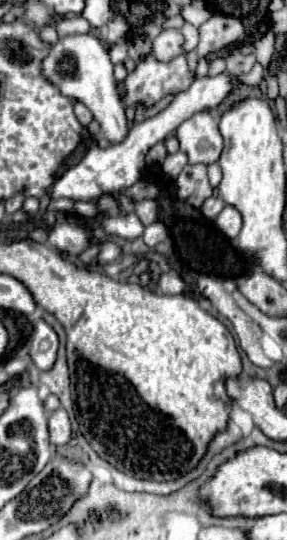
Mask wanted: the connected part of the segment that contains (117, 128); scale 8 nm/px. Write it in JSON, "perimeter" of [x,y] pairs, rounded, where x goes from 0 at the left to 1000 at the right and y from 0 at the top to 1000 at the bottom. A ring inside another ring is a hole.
{"perimeter":[[[300,61],[300,65],[237,65],[237,69],[202,72],[146,117],[146,135],[230,180],[251,180],[251,183],[265,180],[279,191],[293,191],[321,206],[328,220],[348,228],[348,243],[390,269],[439,257],[446,224],[439,224],[432,194],[404,165],[397,120],[383,113],[376,94],[328,65]]]}

